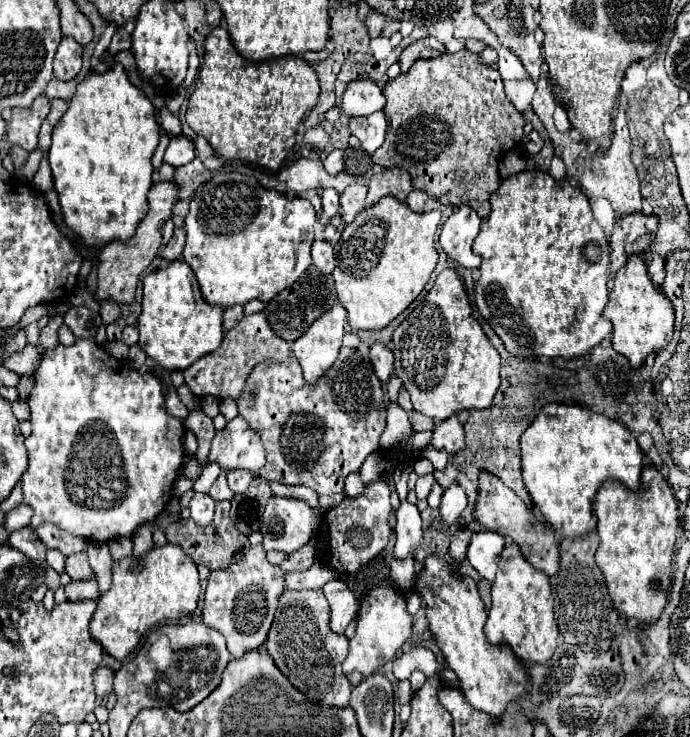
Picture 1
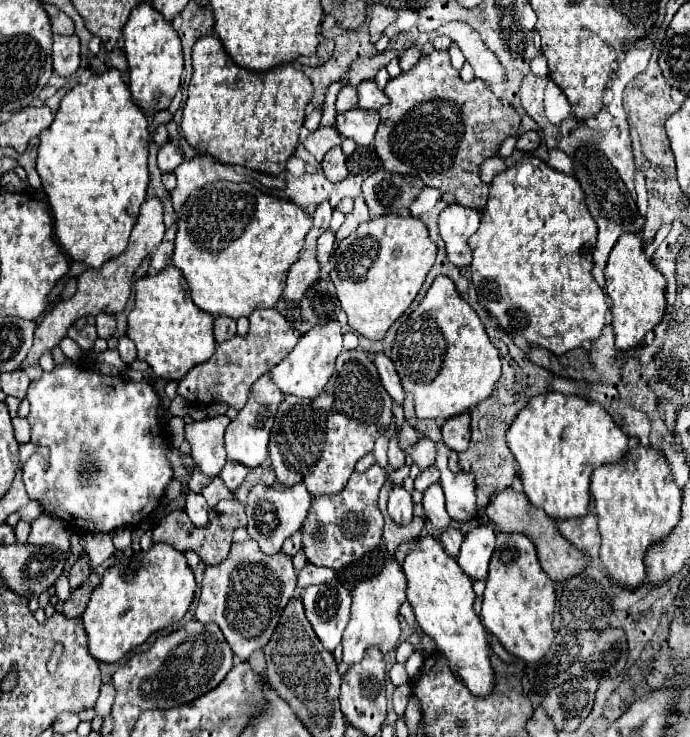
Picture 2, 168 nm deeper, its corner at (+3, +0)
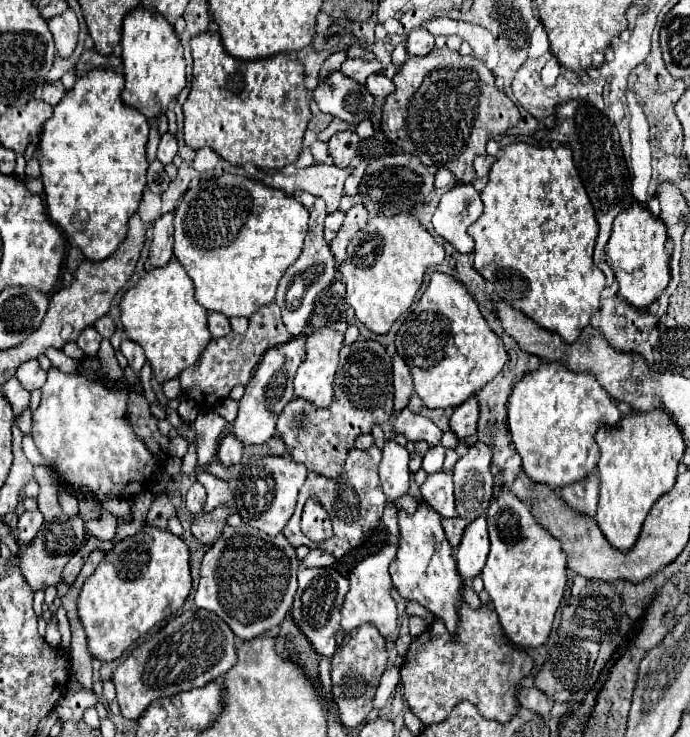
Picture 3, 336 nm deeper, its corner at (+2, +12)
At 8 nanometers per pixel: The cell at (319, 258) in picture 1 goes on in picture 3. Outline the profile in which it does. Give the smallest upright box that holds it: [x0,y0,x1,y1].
[325,212,345,242]

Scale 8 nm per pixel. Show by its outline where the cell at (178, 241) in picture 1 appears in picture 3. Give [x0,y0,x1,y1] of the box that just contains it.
[149,214,173,266]

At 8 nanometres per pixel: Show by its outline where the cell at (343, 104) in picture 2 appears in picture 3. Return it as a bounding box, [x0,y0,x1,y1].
[341,58,383,84]

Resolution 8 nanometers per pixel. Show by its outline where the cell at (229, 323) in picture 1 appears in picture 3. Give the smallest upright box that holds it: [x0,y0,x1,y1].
[207,312,231,338]

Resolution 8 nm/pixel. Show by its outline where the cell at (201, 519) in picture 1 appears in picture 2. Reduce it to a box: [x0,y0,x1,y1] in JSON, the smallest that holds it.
[184,492,210,526]

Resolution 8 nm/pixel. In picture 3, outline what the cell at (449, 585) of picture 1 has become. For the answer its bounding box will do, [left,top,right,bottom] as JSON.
[389,500,463,632]

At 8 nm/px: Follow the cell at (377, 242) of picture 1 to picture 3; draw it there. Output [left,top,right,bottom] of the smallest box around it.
[341,214,445,334]

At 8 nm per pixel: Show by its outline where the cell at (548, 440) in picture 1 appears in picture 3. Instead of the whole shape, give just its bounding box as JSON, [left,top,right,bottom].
[507,362,621,488]

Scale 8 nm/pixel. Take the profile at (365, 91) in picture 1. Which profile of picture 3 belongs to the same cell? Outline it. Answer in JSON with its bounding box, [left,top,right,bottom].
[367,74,395,98]

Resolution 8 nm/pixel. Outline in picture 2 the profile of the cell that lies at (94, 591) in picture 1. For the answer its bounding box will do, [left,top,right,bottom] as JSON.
[56,572,100,616]

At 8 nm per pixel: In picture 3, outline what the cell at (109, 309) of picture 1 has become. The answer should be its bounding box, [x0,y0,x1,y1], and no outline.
[95,316,115,338]

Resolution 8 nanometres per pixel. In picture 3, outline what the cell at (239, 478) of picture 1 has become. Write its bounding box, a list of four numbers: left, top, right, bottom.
[217,434,243,466]

